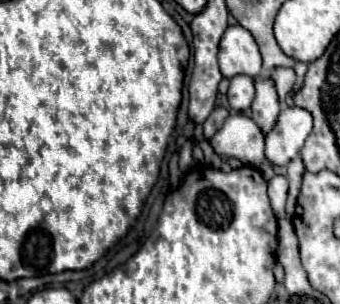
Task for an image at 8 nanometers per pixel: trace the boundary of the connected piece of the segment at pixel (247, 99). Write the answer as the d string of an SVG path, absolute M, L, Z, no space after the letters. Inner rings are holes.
M233 76L231 86L227 92L229 104L237 112L245 112L251 108L251 102L255 98L255 82L251 76Z

